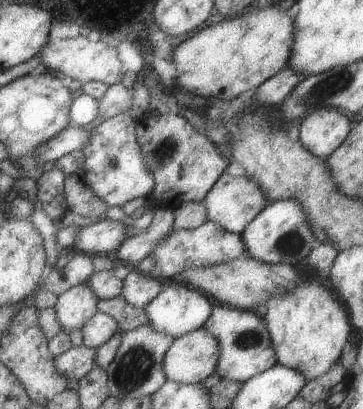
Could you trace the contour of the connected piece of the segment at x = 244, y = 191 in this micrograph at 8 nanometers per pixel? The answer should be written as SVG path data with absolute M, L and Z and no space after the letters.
M222 173L203 201L207 206L207 217L210 221L220 225L224 230L241 234L245 226L264 208L266 200L263 190L251 178L246 175L236 177Z

